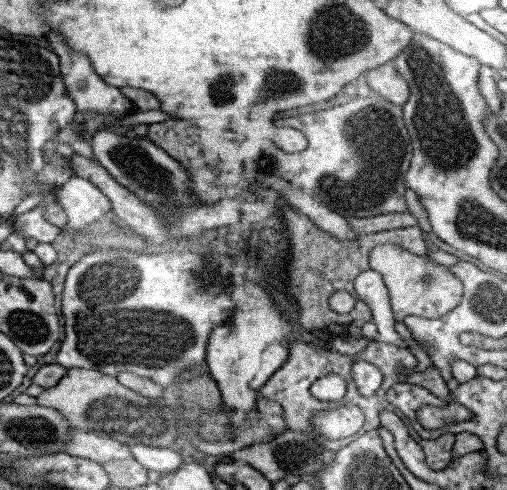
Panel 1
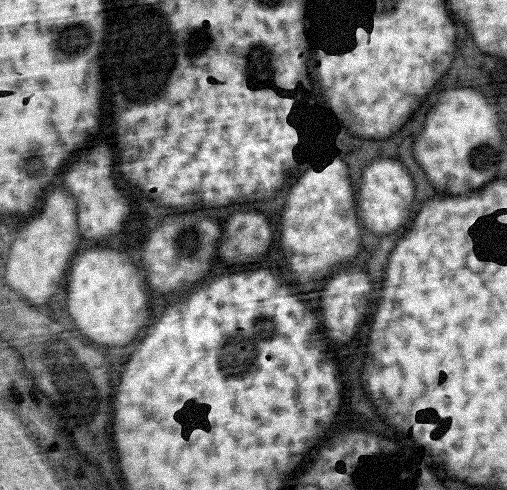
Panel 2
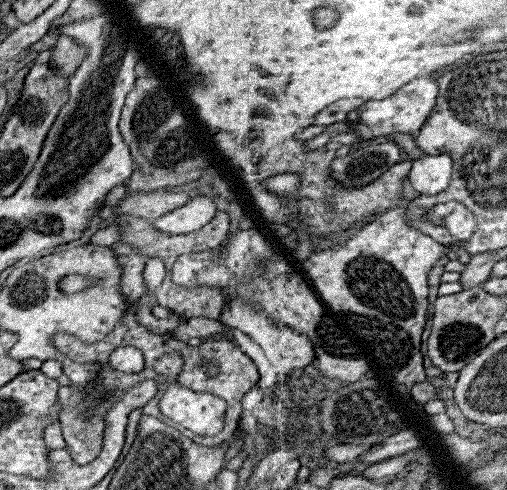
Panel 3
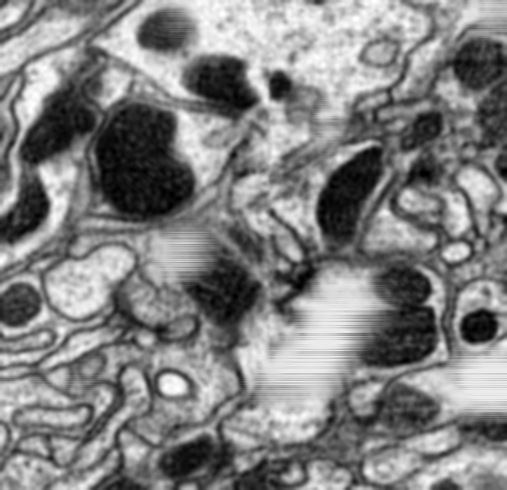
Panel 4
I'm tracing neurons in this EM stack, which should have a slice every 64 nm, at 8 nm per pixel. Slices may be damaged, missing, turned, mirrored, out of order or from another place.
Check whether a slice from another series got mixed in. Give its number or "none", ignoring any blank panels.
2

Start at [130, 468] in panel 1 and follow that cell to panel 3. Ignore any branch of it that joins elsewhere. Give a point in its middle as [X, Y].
[384, 471]

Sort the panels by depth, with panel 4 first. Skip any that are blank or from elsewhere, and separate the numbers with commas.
4, 1, 3

